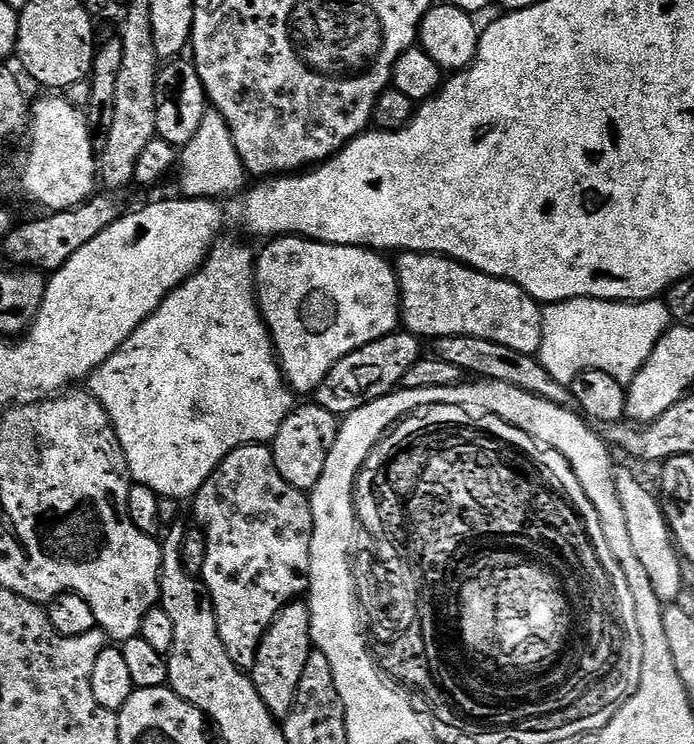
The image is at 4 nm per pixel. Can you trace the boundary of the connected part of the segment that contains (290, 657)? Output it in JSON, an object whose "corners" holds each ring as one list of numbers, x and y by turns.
{"corners":[[293,602,286,605,266,630,258,646,254,666,250,670,254,690,258,690,258,698,266,702,266,710,270,710,272,716,283,718,290,714,294,706,294,694,298,694,298,681,302,679,306,658,310,658,313,650,311,614,307,603]]}

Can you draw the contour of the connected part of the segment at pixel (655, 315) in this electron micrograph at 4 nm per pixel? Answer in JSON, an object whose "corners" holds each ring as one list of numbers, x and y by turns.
{"corners":[[578,298,557,304,549,304,543,309,544,329,538,358,546,366,550,376,556,382,569,386,586,370,602,370,610,374,618,383,625,386,634,382,634,378,654,354,654,348,673,323,667,303,663,299,655,300,591,300]]}

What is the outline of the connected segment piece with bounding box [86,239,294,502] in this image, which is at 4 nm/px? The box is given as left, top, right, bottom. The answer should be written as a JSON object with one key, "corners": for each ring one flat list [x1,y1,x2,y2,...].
{"corners":[[223,240,212,245,212,251,209,252,208,259,204,261,203,266,189,280,183,280,160,303,158,310,154,310,154,314,150,314,150,318,146,318,146,322,142,322,142,326,138,326,138,330,134,330,134,334,130,334,130,338,126,338,126,342,122,342,119,350,110,358,106,358,106,362,102,362,102,366,93,370,86,381,87,391,91,392,95,400,106,410,106,414,118,434,118,442,126,454,129,477,135,483,150,486,150,490,154,490,166,500,191,501,195,497,196,491,210,479,214,470,234,449,247,444,267,445,274,439,278,434,278,426,282,426,282,422,286,422,286,418,294,407,294,401,292,401,294,393,281,373,272,347,272,333,268,331,264,315,260,312,260,305,256,299,256,256,244,244]]}

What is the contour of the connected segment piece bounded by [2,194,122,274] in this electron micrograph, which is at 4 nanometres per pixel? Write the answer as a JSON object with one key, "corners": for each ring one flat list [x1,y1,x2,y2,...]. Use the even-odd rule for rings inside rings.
{"corners":[[93,194,84,204,79,204,76,208,62,210,44,214,41,220,32,220,29,224,17,223,12,232,2,241,4,248,3,259,16,266,27,266,33,270,39,270,45,274,51,274,60,269,86,242,94,242,106,226,110,226,114,221,119,220,122,215,120,204,115,200,115,195,104,194,100,196]]}

